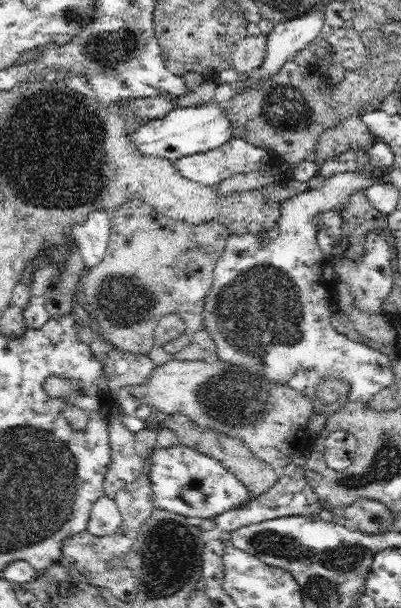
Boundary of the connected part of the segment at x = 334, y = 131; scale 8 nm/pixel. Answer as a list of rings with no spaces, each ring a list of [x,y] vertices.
[[[359,114],[352,115],[331,129],[326,129],[318,139],[315,164],[320,167],[326,160],[350,151],[352,144],[366,149],[374,142],[375,135],[364,124]]]

